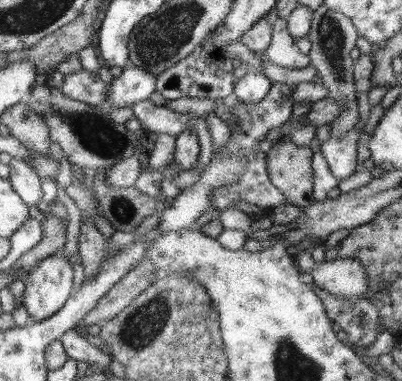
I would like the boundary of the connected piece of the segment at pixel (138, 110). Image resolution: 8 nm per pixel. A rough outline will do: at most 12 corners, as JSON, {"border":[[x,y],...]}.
{"border":[[150,99],[131,104],[145,133],[181,135],[195,130],[211,150],[206,115],[180,113]]}

